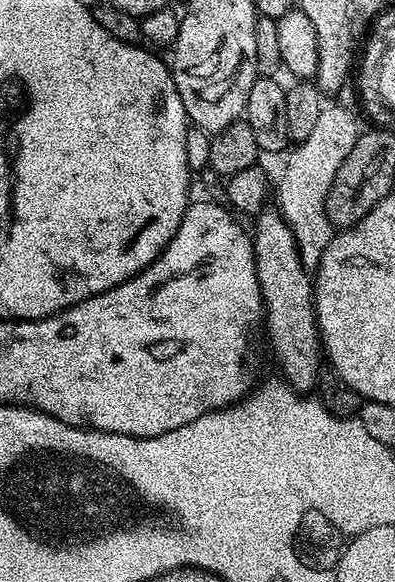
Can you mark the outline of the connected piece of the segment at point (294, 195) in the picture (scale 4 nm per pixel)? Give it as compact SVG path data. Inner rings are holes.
M327 105L317 124L306 140L297 143L288 153L288 160L278 180L277 209L294 232L298 244L300 258L309 270L319 265L322 252L329 246L334 236L334 227L326 216L325 198L329 194L334 176L342 166L346 155L354 148L360 127L357 126L353 114L340 107Z

